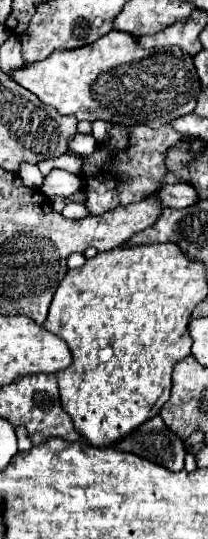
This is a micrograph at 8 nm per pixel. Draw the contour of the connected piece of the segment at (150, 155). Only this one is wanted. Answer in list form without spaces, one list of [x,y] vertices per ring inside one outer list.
[[[117,125],[115,129],[111,129],[111,141],[97,147],[93,157],[85,159],[85,165],[83,165],[81,177],[83,177],[83,189],[87,193],[85,205],[89,207],[89,213],[101,215],[105,211],[115,209],[119,203],[129,205],[157,191],[167,171],[163,163],[165,151],[181,139],[183,135],[179,135],[171,125],[165,125],[159,129],[149,129],[145,125],[141,127]]]

